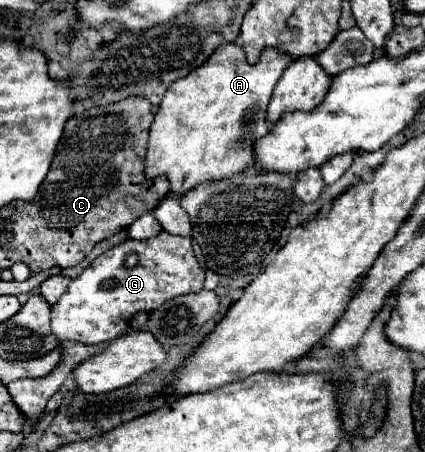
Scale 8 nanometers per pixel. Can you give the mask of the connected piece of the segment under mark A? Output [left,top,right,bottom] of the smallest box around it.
[145,44,291,198]

